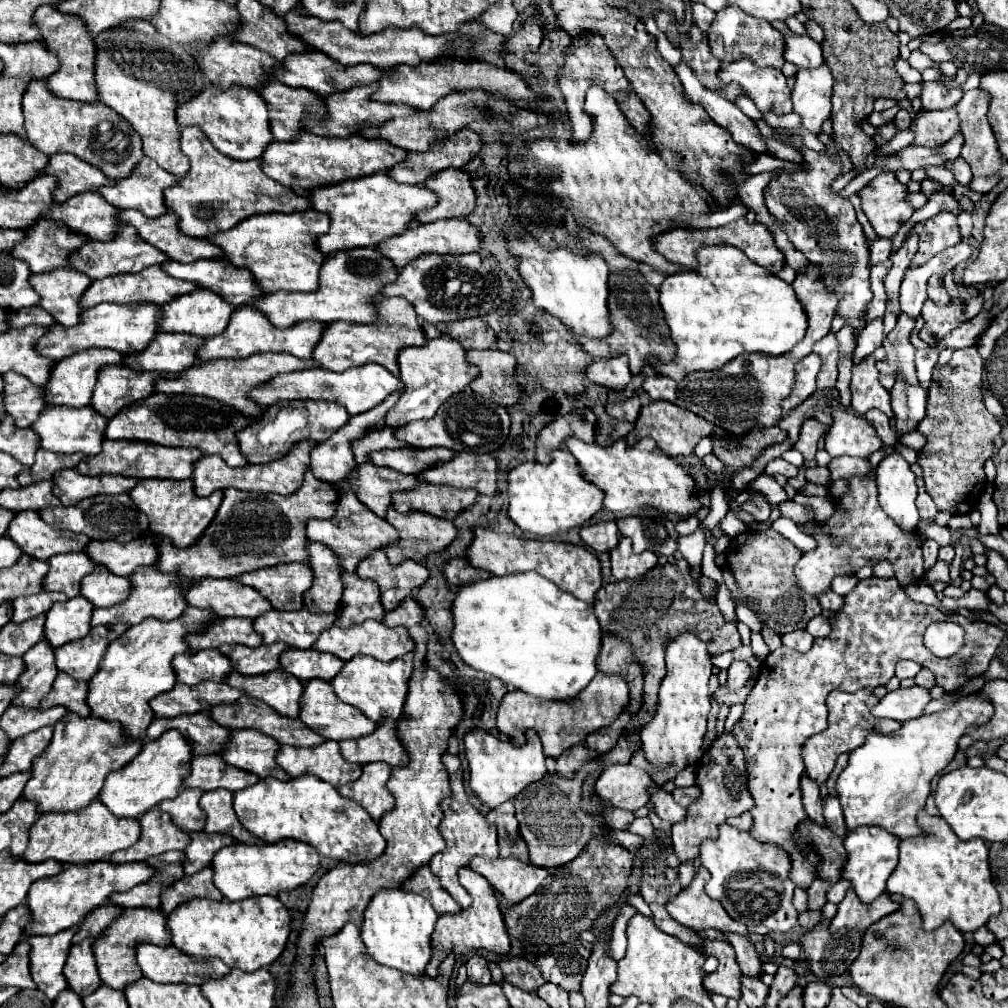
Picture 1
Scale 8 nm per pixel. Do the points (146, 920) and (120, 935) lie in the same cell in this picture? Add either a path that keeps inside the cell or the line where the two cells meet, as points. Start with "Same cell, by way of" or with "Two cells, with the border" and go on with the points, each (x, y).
Same cell, by way of (134, 932)

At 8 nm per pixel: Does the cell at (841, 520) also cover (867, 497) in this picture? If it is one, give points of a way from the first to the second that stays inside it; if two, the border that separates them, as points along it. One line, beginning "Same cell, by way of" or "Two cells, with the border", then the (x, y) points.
Same cell, by way of (856, 511)

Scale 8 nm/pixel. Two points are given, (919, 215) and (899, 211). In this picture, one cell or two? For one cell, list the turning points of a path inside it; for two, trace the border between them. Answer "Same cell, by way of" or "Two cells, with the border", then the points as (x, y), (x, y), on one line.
Two cells, with the border (890, 238), (897, 235), (902, 225), (904, 225), (904, 223), (906, 223), (906, 221), (908, 221), (912, 217), (915, 210)

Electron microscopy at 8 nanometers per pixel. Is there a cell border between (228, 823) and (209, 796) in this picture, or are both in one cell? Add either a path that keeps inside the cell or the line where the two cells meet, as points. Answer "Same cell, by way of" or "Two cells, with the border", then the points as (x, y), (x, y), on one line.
Same cell, by way of (219, 809)

